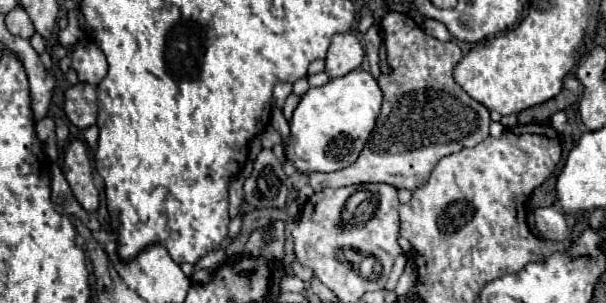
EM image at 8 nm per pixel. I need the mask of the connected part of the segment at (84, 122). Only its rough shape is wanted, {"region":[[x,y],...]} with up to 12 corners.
{"region":[[77,83],[65,93],[67,119],[87,129],[97,123],[97,91]]}

